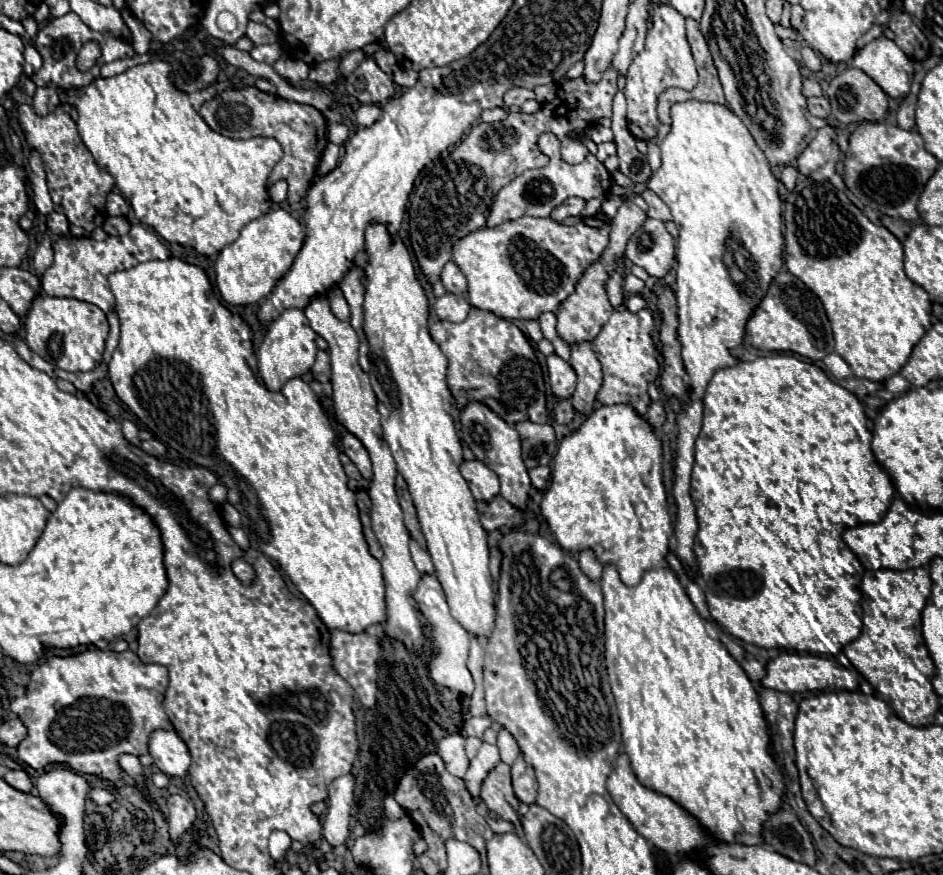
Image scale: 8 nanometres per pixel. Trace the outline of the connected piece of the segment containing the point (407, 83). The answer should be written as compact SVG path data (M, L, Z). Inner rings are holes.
M398 68L394 74L392 74L394 82L402 88L412 88L416 82L418 82L418 74L414 70L406 70L406 68Z

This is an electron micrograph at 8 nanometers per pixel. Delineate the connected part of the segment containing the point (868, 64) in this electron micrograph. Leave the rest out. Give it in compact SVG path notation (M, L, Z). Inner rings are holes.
M884 36L856 50L852 66L866 72L894 100L900 100L910 92L914 78L912 60Z

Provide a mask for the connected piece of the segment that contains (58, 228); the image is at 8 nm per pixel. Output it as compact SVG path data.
M52 212L48 214L48 228L54 232L54 234L60 234L60 236L68 236L70 234L70 222L64 214L60 212Z

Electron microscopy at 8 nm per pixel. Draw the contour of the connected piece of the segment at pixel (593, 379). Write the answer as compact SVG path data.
M588 342L578 344L578 346L572 348L570 366L574 368L574 372L578 376L576 390L572 394L572 404L580 414L588 416L594 410L596 394L602 386L600 362L598 362L598 358L592 352L592 346Z

